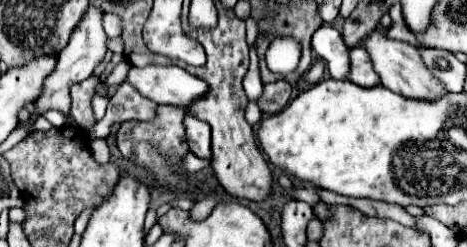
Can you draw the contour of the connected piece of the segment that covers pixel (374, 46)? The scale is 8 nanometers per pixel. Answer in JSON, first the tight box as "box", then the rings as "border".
{"box":[363,31,449,101],"border":[[[373,31],[365,39],[363,47],[369,51],[369,55],[373,59],[373,67],[377,71],[377,75],[381,77],[383,87],[387,87],[399,95],[405,95],[409,99],[423,99],[423,101],[435,101],[435,99],[441,99],[449,93],[443,87],[443,83],[439,83],[439,79],[435,79],[435,75],[431,75],[431,69],[427,69],[419,51],[413,45],[387,39],[383,31]]]}

